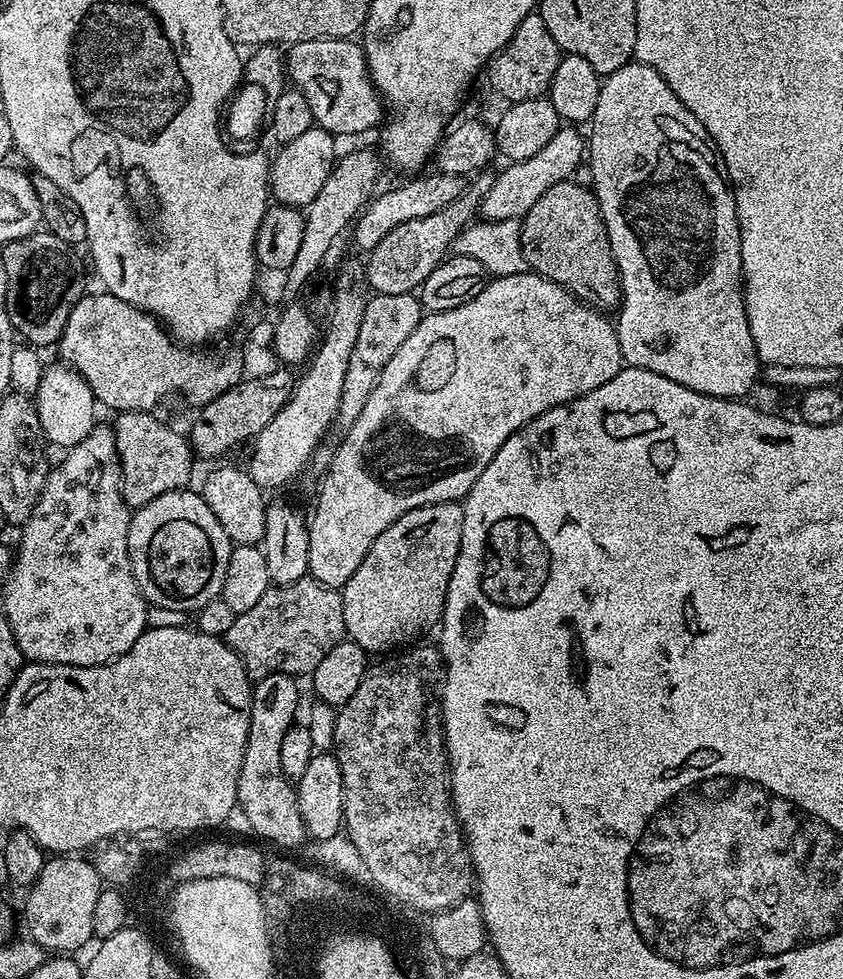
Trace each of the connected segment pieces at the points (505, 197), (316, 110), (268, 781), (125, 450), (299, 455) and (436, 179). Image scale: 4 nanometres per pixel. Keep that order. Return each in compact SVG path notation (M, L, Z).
M562 126L554 138L550 138L550 142L546 142L546 146L534 154L534 158L514 160L504 166L508 168L499 169L494 186L490 186L489 193L480 204L479 215L484 220L520 220L528 213L530 206L534 206L534 202L538 202L538 198L550 190L550 186L558 186L558 182L573 179L577 175L576 167L579 164L581 167L586 156L585 137L576 132L579 131L575 127Z
M355 39L311 40L291 45L286 52L286 76L291 87L297 88L302 98L310 102L310 114L315 127L326 130L334 138L356 136L359 132L368 132L372 127L375 129L385 119L385 105L377 94L375 86L372 85L372 80L368 77L368 63L364 57L363 47Z
M281 672L253 683L250 730L236 787L236 802L239 811L244 811L249 826L262 839L273 840L284 848L292 848L306 840L304 823L296 801L296 789L282 774L278 762L278 746L282 746L282 734L286 734L286 730L290 730L297 719L300 688L296 684L299 684L297 677Z
M122 412L115 419L116 449L120 455L120 483L129 509L141 508L146 502L158 498L158 494L166 494L170 490L185 487L189 483L194 453L185 433L183 436L182 433L167 428L152 412Z
M348 288L336 289L340 291L340 300L331 297L332 313L328 316L328 325L325 328L323 325L322 335L310 357L311 363L295 381L292 397L284 403L282 410L278 410L278 414L274 414L274 418L270 418L266 430L257 434L251 445L252 461L246 464L246 471L262 490L280 488L287 480L294 479L315 454L320 439L328 432L328 427L333 427L338 402L342 398L346 365L350 363L350 353L354 350L354 341L358 338L359 327L362 326L362 314L366 314L370 299L367 291L348 292Z
M439 170L433 171L433 173L433 176L417 175L415 178L408 178L405 184L400 184L397 188L390 189L389 192L382 193L383 191L381 191L355 221L354 232L356 228L357 246L364 248L363 250L371 250L374 246L378 246L378 242L382 242L382 238L386 238L386 234L390 234L390 230L394 230L394 226L402 226L402 222L410 222L412 218L426 218L426 214L434 214L434 210L442 210L446 206L450 206L450 202L454 202L454 198L458 198L462 194L465 181L461 177L451 176Z

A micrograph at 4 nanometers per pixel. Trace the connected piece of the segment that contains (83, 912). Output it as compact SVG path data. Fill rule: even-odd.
M56 854L45 859L42 874L27 889L28 901L24 904L24 924L28 927L27 935L34 943L44 948L48 954L76 954L79 948L84 948L88 940L93 939L94 905L98 902L98 894L102 891L102 881L95 870L91 859L80 854Z

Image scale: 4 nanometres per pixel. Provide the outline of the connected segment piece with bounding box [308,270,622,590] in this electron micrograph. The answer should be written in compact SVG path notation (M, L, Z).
M529 270L517 276L498 276L489 279L484 289L477 296L453 309L444 309L441 312L429 311L421 315L418 326L398 350L394 350L394 358L386 362L382 374L376 379L376 385L370 390L370 398L366 398L366 406L362 406L362 412L358 418L343 433L340 445L328 464L328 473L320 484L320 497L316 500L316 509L308 520L308 537L310 538L310 562L308 571L311 579L327 588L343 589L344 583L362 566L362 558L374 546L374 538L386 530L402 514L414 510L418 506L427 504L447 504L449 502L463 501L469 490L478 482L478 474L490 466L490 458L498 454L502 442L516 433L522 425L528 424L534 418L546 414L554 406L562 406L574 398L582 398L582 394L590 394L590 390L598 390L614 374L618 374L622 367L620 359L620 343L616 337L616 325L611 319L607 320L603 311L591 308L589 304L583 304L574 294L570 294L562 286L558 286L552 280L546 280L543 276L537 276Z

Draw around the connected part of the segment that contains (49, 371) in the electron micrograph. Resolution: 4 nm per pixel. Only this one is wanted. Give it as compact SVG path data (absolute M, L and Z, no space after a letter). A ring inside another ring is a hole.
M63 362L55 363L49 363L40 373L40 380L36 383L34 403L45 441L49 445L57 444L60 450L67 450L78 446L82 438L91 434L97 423L96 416L92 413L94 397L90 386L76 371Z

